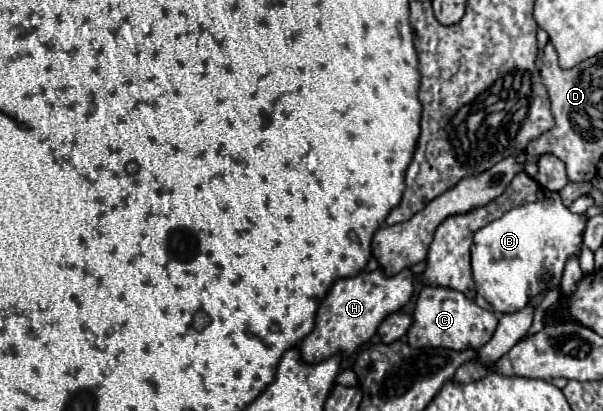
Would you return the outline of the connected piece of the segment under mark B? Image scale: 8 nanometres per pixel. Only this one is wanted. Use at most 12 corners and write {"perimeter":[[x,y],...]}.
{"perimeter":[[559,193],[507,211],[471,245],[497,315],[559,285],[587,217]]}

